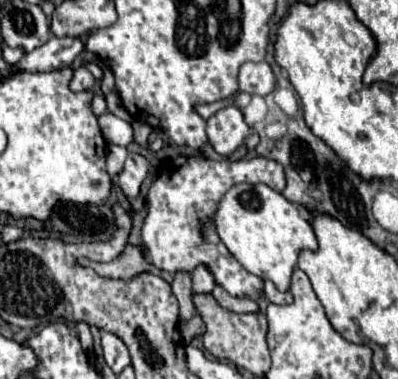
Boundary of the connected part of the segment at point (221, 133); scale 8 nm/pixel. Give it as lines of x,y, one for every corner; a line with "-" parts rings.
227,106
215,112
207,120
207,138
213,150
221,156
229,156
245,140
249,126
237,106

